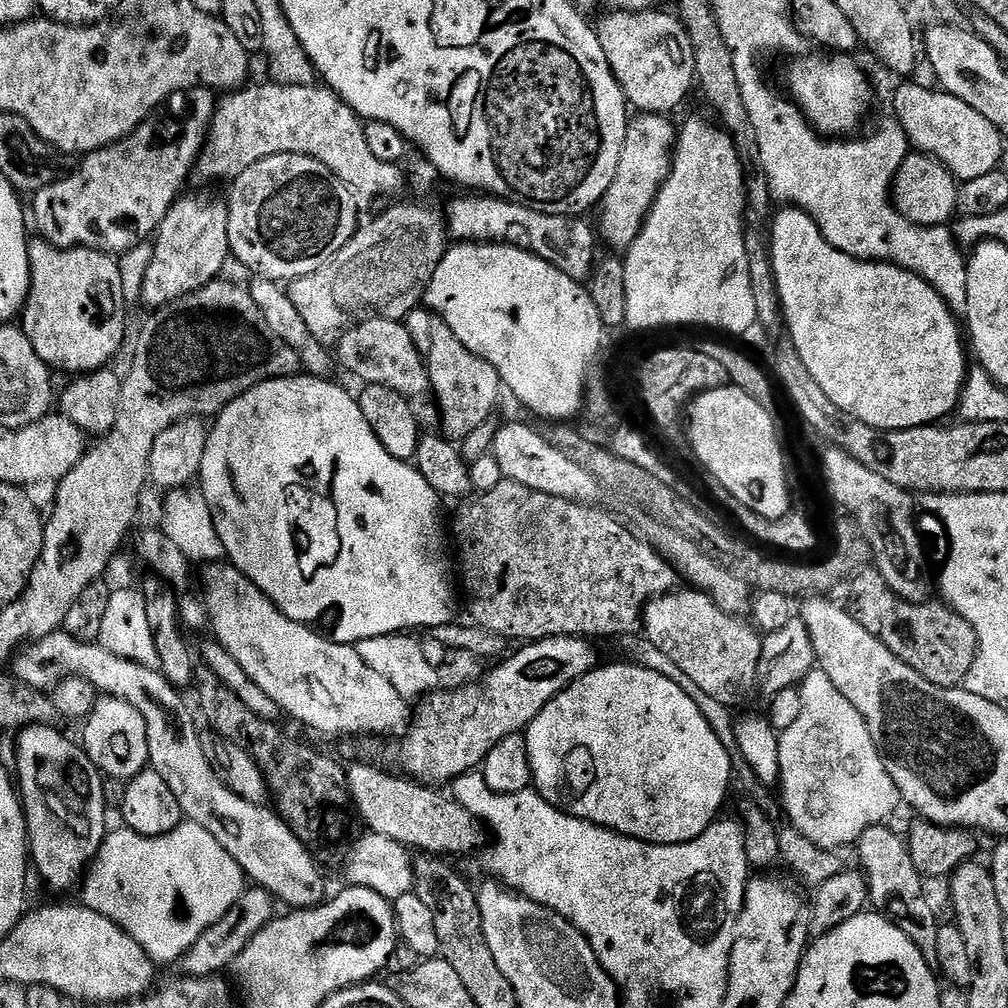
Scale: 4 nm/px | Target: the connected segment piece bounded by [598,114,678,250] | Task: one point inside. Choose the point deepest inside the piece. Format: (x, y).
(646, 162)

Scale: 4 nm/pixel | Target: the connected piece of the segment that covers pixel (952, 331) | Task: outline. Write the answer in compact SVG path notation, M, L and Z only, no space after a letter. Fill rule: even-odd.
M784 206L779 209L772 220L772 240L770 236L770 251L772 253L772 265L774 274L778 282L778 294L780 295L780 311L782 313L783 323L789 328L790 338L802 358L806 362L806 370L814 374L818 386L826 390L826 398L834 402L844 412L845 417L866 422L866 426L871 428L881 428L884 432L893 432L894 430L906 430L907 428L926 428L935 425L943 416L948 416L957 411L960 396L964 393L964 381L968 379L970 371L969 353L966 350L966 336L962 331L962 324L955 320L953 309L948 307L948 303L940 297L938 290L930 286L922 278L918 278L912 272L899 268L897 264L881 264L875 260L859 260L850 254L842 254L818 230L814 218L810 214L801 211L800 208Z

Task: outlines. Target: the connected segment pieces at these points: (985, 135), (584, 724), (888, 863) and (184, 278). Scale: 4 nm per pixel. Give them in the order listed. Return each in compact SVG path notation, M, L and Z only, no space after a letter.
M912 82L901 83L904 85L893 94L891 115L915 151L933 156L939 164L945 164L960 182L982 178L982 174L990 174L1000 168L1006 140L994 122L982 118L974 106L966 106L966 102L954 98L949 92L908 83Z
M635 662L623 663L608 664L605 668L603 666L593 668L581 680L576 680L566 690L557 694L537 714L534 722L528 725L526 739L535 791L540 793L543 800L553 804L555 808L569 812L571 816L608 828L611 832L620 832L635 840L651 844L685 844L691 840L697 840L710 825L716 823L721 815L720 807L728 796L728 783L731 785L734 780L732 752L726 746L722 746L718 734L710 730L710 722L706 722L702 710L698 710L694 698L690 698L686 690L682 690L682 686L670 682L670 678Z
M876 825L867 828L860 836L856 844L856 853L868 882L869 901L873 909L883 913L892 924L898 926L914 946L918 946L927 964L936 967L940 926L927 905L923 892L924 878L914 866L905 839L894 834L887 825Z
M181 198L173 204L166 218L161 222L154 237L154 262L146 270L146 282L142 282L140 300L148 310L165 308L183 296L189 296L194 290L206 286L221 275L224 263L230 260L228 247L228 206L221 200L187 200Z

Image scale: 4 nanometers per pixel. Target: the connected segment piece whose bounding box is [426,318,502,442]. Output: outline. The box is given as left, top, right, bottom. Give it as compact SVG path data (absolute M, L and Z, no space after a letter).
M433 319L431 325L431 349L426 357L431 391L436 391L440 403L440 416L444 419L443 431L453 441L460 442L463 436L476 432L488 420L488 415L496 408L502 393L502 381L498 370L478 354L470 354L446 322Z

